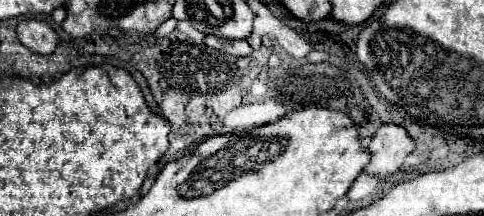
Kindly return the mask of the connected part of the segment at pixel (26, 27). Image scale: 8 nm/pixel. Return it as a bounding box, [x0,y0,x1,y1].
[17,20,59,54]

